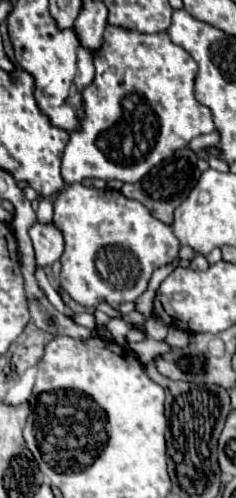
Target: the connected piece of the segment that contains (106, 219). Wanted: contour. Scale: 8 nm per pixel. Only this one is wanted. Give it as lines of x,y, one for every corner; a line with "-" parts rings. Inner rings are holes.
82,184
60,190
54,198
54,226
64,236
60,286
70,294
74,302
86,308
96,308
100,302
108,302
114,308
118,308
122,302
134,302
146,290
152,272
174,262
180,250
180,242
168,224
158,222
138,200
130,200
116,190
98,190
-
110,244
128,248
140,260
142,270
132,288
116,290
112,284
98,276
94,264
96,252

